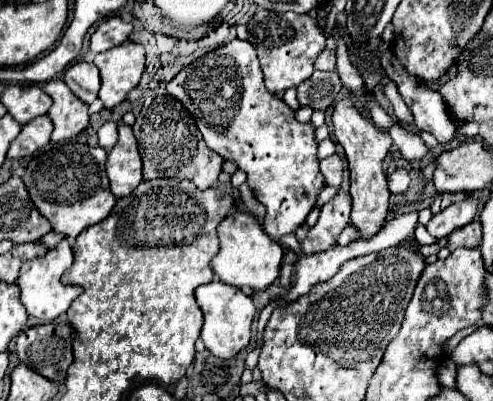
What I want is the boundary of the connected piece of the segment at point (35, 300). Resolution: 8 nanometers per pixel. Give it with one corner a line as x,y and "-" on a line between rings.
62,240
56,248
48,250
44,256
34,258
34,260
26,260
22,264
20,276
18,276
18,288
20,288
20,302
26,306
28,314
38,318
40,322
52,322
54,318
58,318
60,314
64,314
70,304
80,296
82,288
80,286
64,286
60,282
62,274
72,266
72,248
66,240

